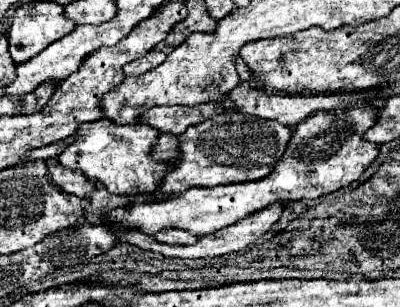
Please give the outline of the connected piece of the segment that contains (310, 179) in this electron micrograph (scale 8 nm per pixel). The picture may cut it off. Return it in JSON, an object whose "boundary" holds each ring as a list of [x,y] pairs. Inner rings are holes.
{"boundary":[[[356,103],[346,111],[336,111],[336,117],[318,111],[294,129],[284,157],[268,177],[260,181],[218,185],[210,189],[192,187],[180,195],[172,195],[170,199],[152,199],[150,203],[144,195],[138,195],[130,207],[116,207],[108,215],[108,219],[118,221],[124,227],[136,227],[150,235],[166,227],[178,227],[188,229],[190,233],[200,237],[238,223],[252,211],[262,211],[272,203],[318,199],[356,181],[364,173],[364,169],[376,159],[378,145],[362,139],[364,131],[374,125],[376,113],[378,111],[372,105],[364,103]]]}

